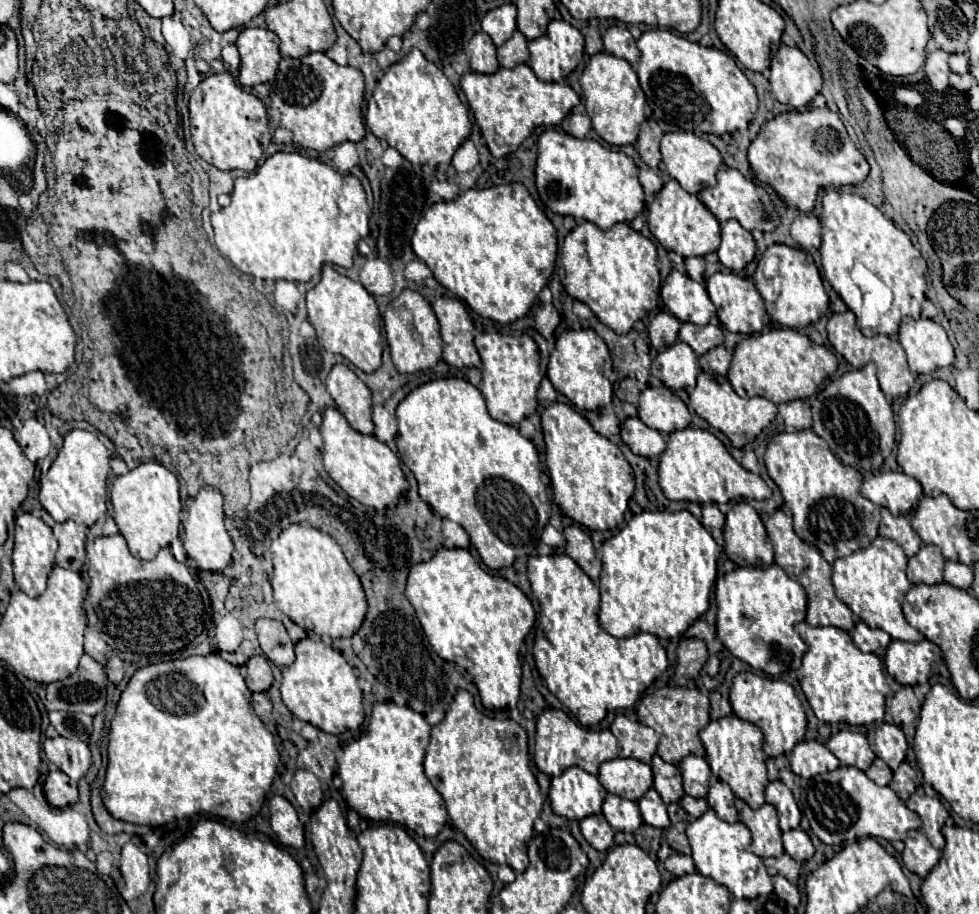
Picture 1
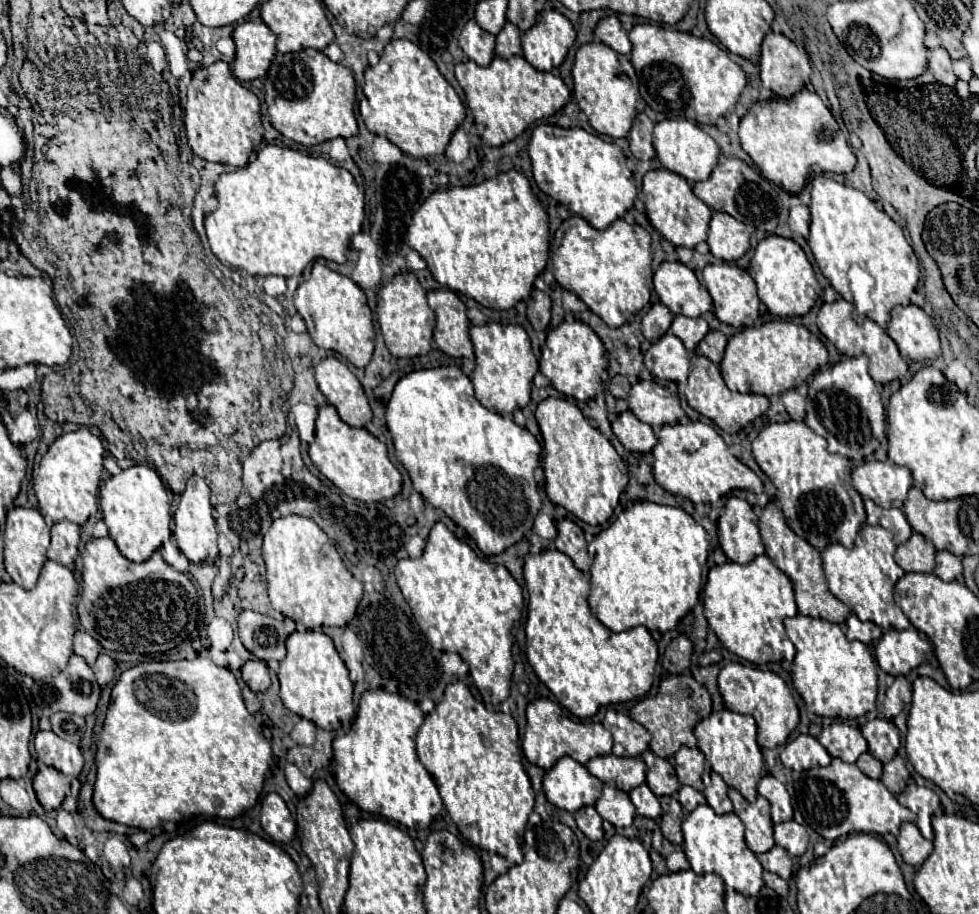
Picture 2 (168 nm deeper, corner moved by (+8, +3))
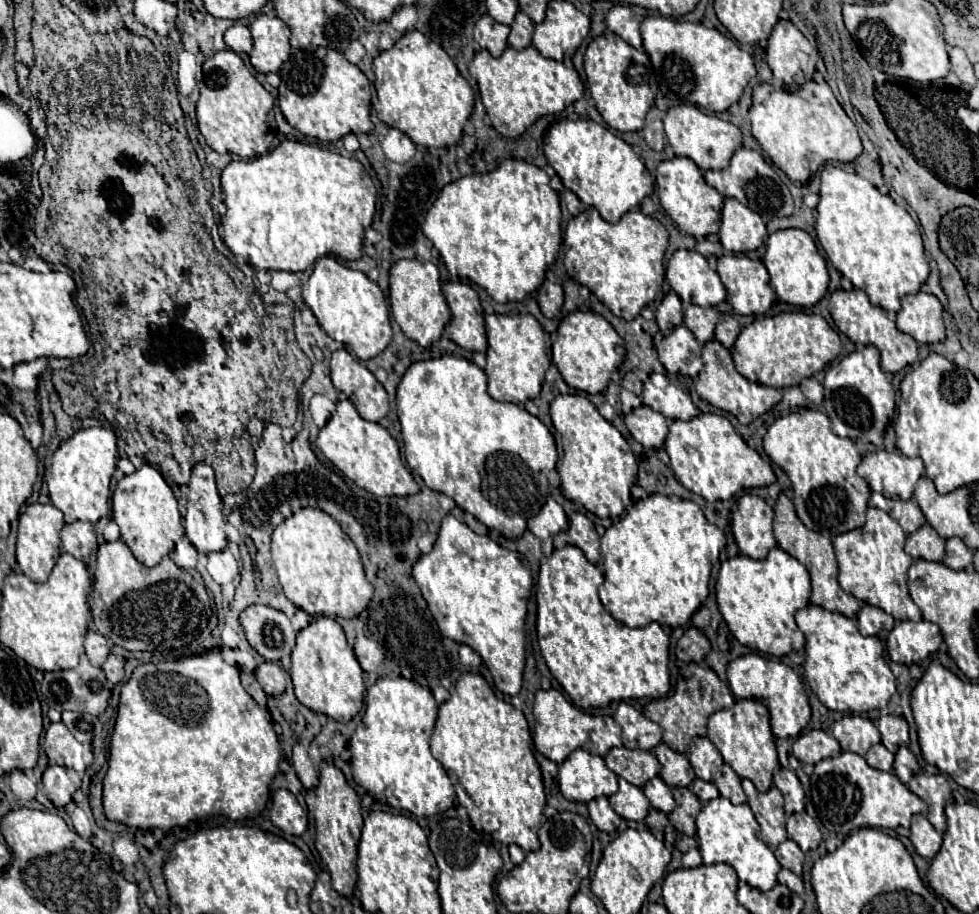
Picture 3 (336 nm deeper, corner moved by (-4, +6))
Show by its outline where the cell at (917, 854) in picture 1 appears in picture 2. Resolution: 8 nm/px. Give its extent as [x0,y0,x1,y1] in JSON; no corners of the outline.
[897,821,933,867]

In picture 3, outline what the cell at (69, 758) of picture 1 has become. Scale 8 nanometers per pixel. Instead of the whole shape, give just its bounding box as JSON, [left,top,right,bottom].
[43,722,93,772]

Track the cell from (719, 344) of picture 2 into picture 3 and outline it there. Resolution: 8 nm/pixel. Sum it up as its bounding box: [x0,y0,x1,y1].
[715,314,739,350]

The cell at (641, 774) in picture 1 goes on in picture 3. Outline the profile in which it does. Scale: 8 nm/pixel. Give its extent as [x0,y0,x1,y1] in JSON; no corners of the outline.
[605,748,659,786]

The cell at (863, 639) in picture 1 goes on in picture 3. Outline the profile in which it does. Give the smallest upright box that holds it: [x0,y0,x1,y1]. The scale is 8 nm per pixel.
[857,604,893,636]

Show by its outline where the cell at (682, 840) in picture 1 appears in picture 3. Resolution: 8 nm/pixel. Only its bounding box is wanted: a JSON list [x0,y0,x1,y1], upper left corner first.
[669,806,695,836]

